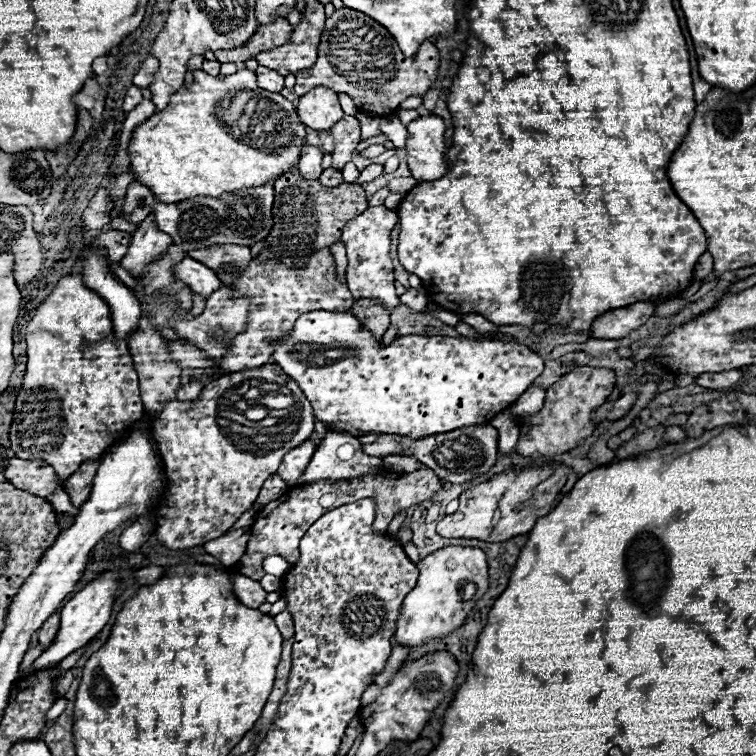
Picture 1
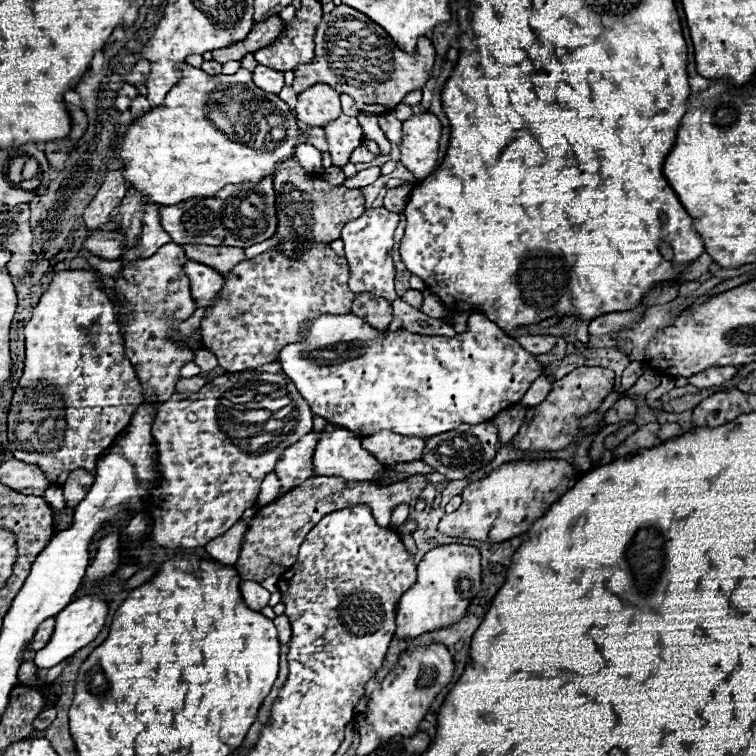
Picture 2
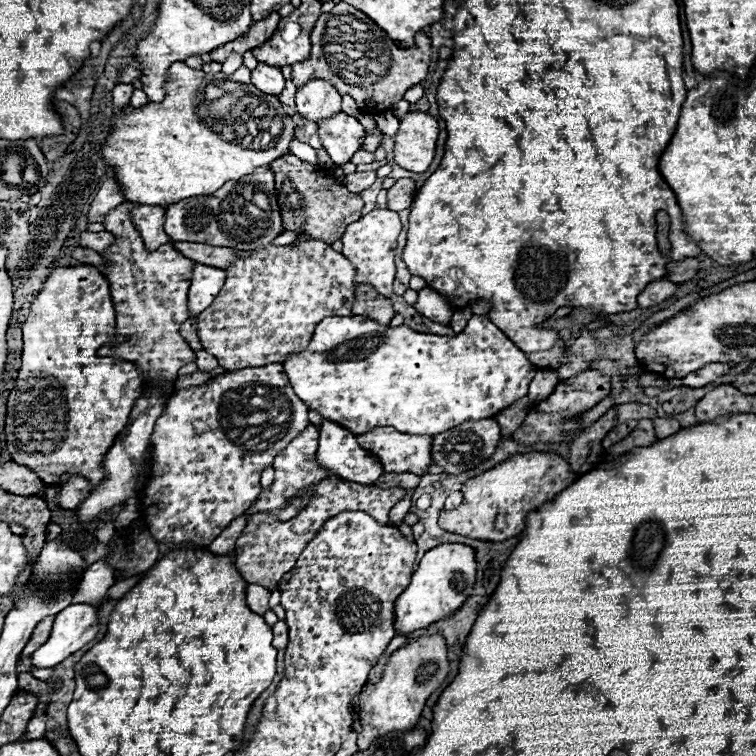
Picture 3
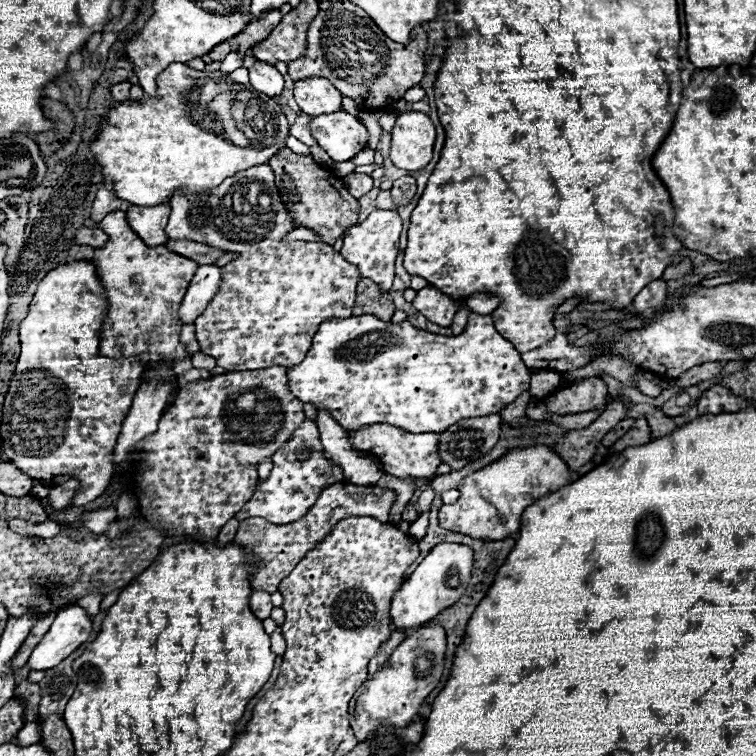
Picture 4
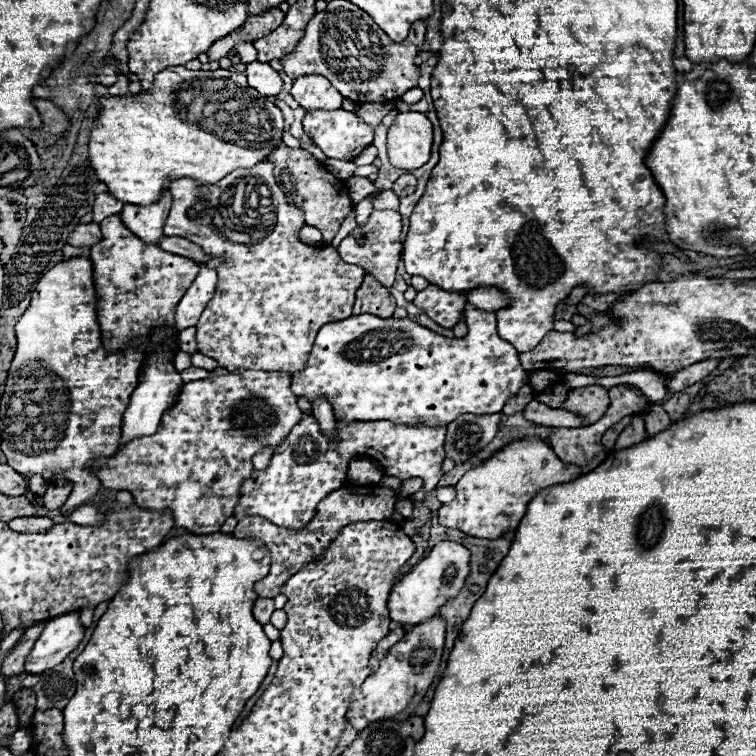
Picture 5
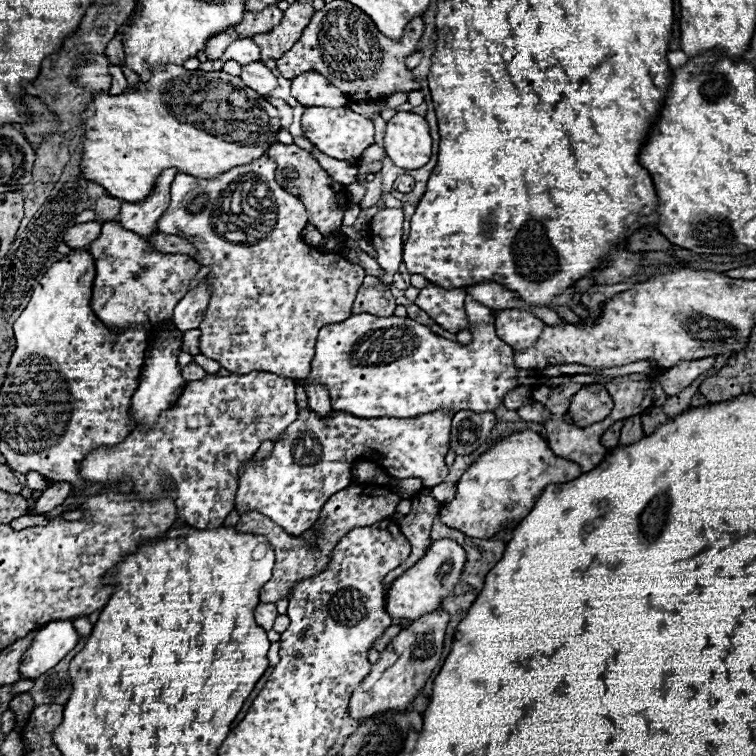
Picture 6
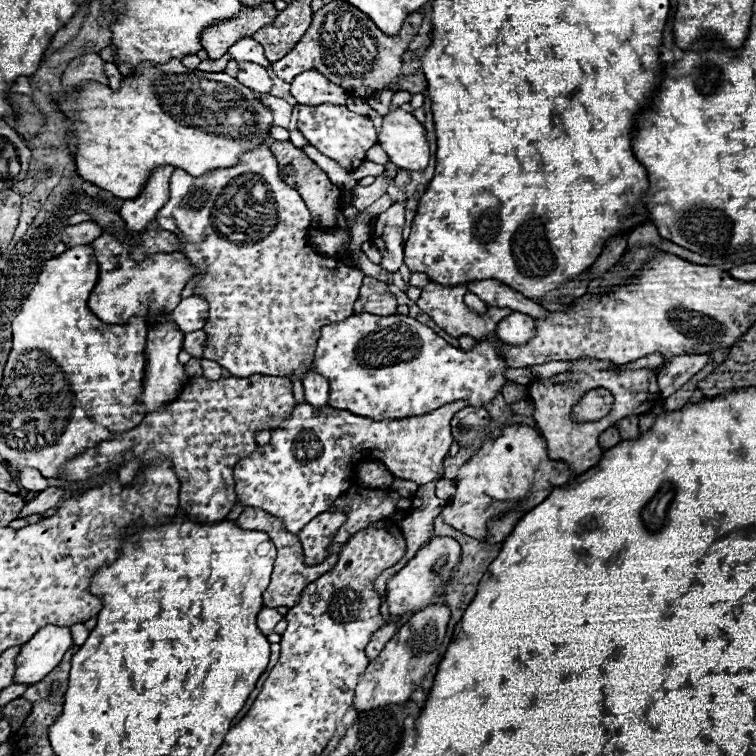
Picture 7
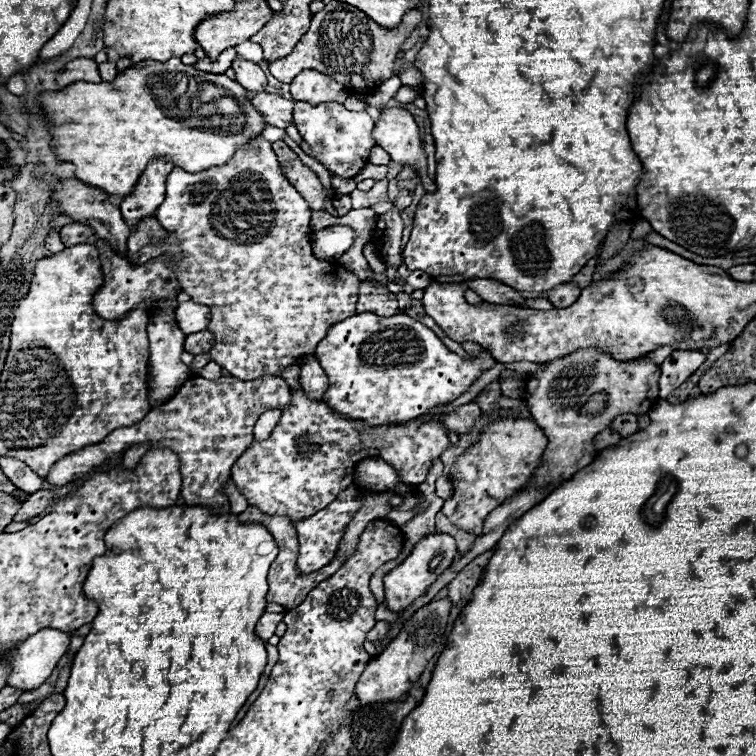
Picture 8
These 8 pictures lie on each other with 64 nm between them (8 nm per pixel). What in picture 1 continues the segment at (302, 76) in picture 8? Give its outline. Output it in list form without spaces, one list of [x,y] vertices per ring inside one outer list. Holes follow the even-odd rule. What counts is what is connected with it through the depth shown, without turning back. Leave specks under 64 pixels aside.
[[[314,88],[312,92],[300,96],[296,110],[302,124],[316,132],[328,132],[344,116],[338,94],[328,88]]]

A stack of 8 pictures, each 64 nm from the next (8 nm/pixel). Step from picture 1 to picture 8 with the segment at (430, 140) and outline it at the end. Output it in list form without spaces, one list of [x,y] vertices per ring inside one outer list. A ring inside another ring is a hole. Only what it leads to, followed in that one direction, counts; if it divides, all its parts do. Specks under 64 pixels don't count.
[[[384,108],[372,132],[376,146],[382,146],[390,158],[402,166],[412,166],[422,180],[426,192],[434,192],[436,185],[426,172],[426,150],[422,150],[418,124],[404,108]]]

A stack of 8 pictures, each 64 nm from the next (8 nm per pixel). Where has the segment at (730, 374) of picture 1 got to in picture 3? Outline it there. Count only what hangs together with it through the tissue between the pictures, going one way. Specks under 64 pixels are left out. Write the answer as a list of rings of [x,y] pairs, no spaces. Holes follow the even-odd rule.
[[[716,362],[716,364],[708,364],[708,366],[704,366],[704,368],[700,368],[700,370],[692,372],[692,374],[688,374],[688,376],[684,376],[682,382],[684,382],[684,386],[702,388],[706,386],[706,384],[710,384],[728,373],[730,369],[731,366],[729,364],[718,364],[718,362]]]

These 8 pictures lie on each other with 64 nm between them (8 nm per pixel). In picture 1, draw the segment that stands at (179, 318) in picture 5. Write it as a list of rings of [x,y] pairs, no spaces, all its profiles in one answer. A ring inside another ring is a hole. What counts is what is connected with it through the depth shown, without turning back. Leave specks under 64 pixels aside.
[[[186,256],[180,264],[174,266],[174,276],[176,280],[182,280],[192,292],[208,298],[216,288],[220,288],[220,280],[214,274],[212,268],[204,266],[202,262]]]

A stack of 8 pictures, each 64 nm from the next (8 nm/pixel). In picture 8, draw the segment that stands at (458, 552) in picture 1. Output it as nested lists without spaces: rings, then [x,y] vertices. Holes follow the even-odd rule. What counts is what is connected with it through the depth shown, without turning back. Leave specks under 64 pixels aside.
[[[434,532],[434,534],[426,536],[426,538],[422,538],[422,540],[414,546],[412,554],[410,554],[398,568],[394,568],[392,572],[388,572],[388,574],[384,576],[384,588],[386,588],[386,598],[384,598],[384,602],[386,602],[388,610],[392,610],[392,612],[402,612],[402,610],[406,610],[408,606],[412,606],[418,598],[422,598],[422,596],[426,594],[426,590],[436,582],[436,578],[438,578],[446,568],[452,566],[456,554],[458,554],[456,540],[454,540],[452,536],[448,536],[448,534],[438,534],[438,532]]]

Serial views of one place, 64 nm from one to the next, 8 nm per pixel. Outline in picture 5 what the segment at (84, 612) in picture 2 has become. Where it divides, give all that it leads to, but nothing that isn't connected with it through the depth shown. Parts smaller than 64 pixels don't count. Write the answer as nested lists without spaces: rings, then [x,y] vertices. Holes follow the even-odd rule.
[[[68,612],[50,620],[26,658],[26,672],[42,674],[58,666],[82,642],[84,632],[86,628],[80,622],[80,612]]]

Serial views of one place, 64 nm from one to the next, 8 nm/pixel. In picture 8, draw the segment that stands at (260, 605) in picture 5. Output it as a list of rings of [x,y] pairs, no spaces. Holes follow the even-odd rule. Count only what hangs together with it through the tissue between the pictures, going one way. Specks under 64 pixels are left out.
[[[270,614],[270,616],[260,616],[258,624],[256,624],[256,634],[268,642],[268,638],[274,634],[278,622],[282,622],[282,614]]]

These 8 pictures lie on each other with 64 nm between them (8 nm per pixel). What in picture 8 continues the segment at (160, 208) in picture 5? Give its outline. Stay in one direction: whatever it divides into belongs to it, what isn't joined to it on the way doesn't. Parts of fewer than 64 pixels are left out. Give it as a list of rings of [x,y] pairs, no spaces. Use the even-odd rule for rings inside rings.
[[[154,160],[154,164],[150,164],[144,170],[140,184],[136,184],[136,192],[122,200],[120,210],[130,228],[140,224],[144,218],[152,216],[156,208],[164,202],[166,178],[172,172],[172,168],[174,164],[168,164],[166,160]]]

